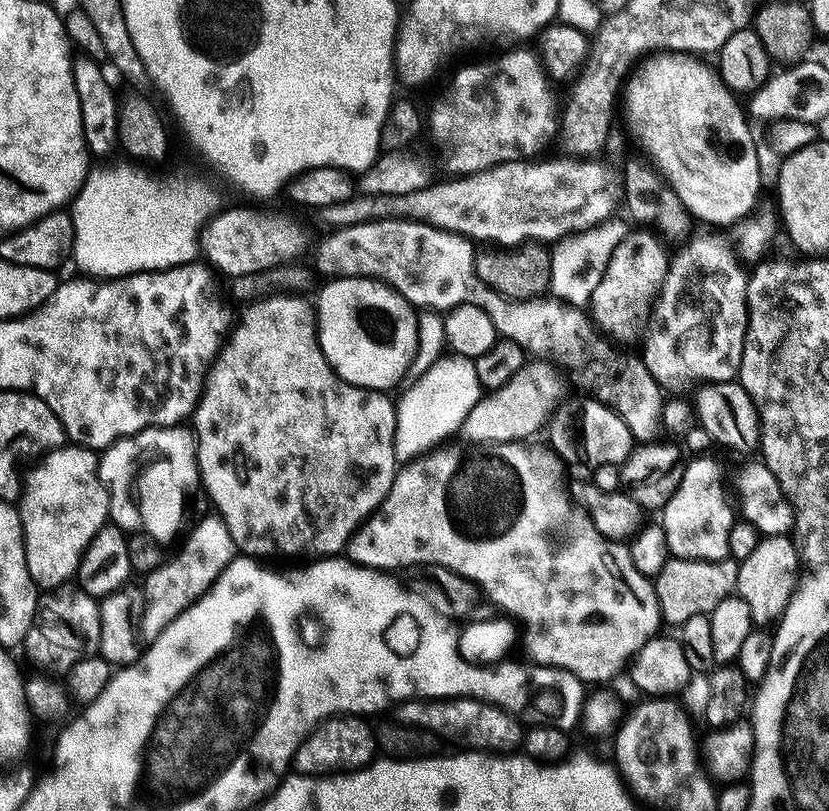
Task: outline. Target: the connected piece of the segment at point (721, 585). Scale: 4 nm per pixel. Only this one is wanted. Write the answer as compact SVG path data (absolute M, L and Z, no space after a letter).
M670 558L666 566L654 578L654 587L660 619L665 625L679 626L686 622L686 618L694 618L694 614L707 616L722 602L722 598L733 595L738 582L739 564L731 558L727 560L687 560L686 558Z

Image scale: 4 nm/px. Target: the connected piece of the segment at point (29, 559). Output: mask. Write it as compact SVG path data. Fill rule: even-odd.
M65 446L63 448L53 448L51 452L44 453L35 461L36 464L32 469L27 469L26 475L22 480L22 491L18 501L20 509L20 517L22 518L22 526L24 527L24 549L26 550L26 566L30 570L30 578L35 582L37 589L47 590L50 588L58 588L61 584L67 584L79 573L80 559L84 557L86 546L90 546L90 542L94 538L94 534L98 534L98 530L102 530L102 526L109 523L110 513L108 510L108 489L105 488L100 481L100 461L97 453L91 448L82 448L79 446Z

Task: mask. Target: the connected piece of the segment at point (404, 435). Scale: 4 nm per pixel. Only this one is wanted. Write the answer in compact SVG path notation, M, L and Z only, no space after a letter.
M449 353L438 359L402 396L395 412L394 454L397 463L405 464L437 447L463 427L466 414L480 400L475 361L468 356Z

